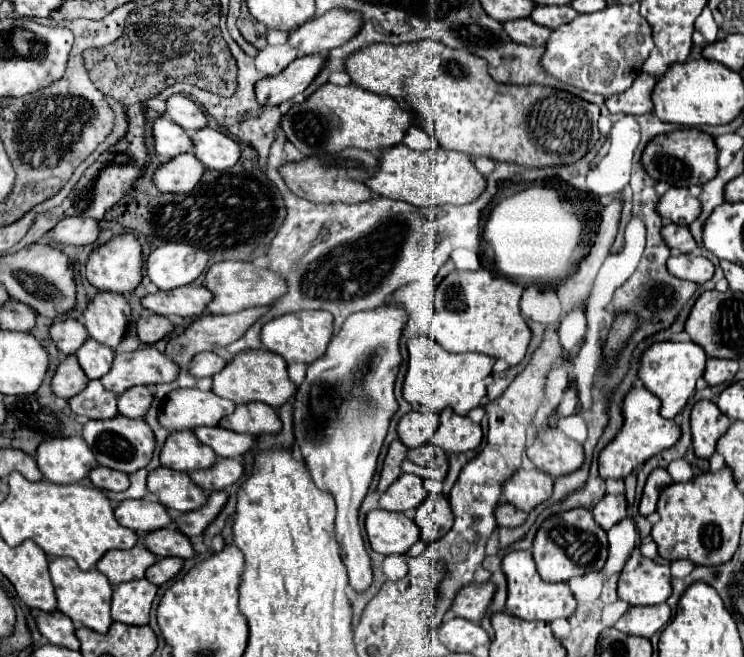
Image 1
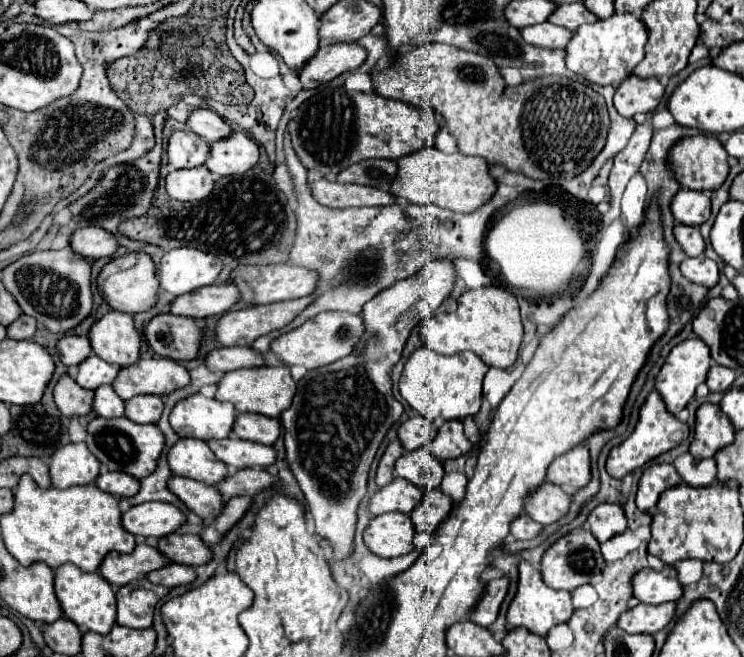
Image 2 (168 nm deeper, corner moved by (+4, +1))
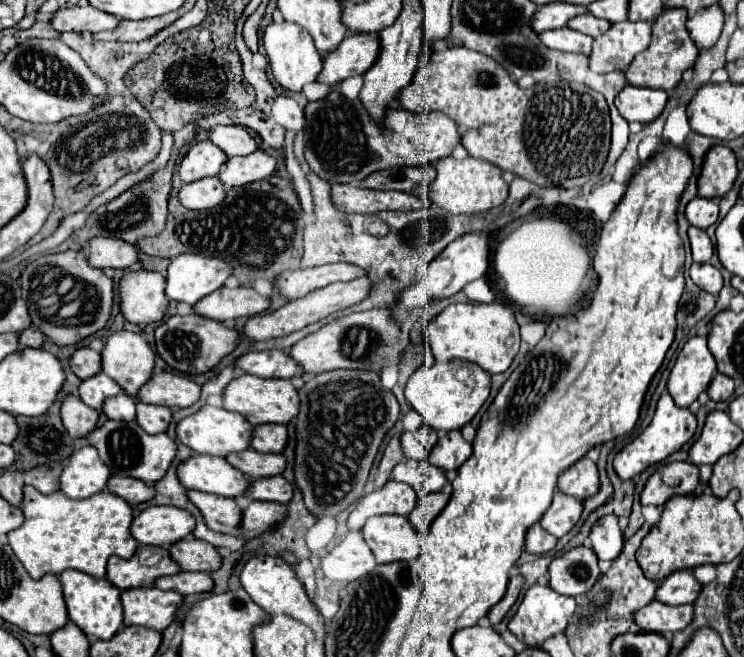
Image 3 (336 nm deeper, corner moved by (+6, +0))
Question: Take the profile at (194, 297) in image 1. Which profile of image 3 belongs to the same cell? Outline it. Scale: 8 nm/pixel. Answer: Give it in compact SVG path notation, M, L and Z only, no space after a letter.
M220 287L218 291L210 293L206 299L200 299L192 309L196 315L228 321L238 317L252 317L264 313L270 305L268 297L258 295L252 287Z

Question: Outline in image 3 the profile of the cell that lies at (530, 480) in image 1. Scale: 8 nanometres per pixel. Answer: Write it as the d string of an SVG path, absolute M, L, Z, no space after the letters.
M556 491L550 509L542 515L540 525L554 537L562 537L566 535L580 519L582 513L582 501L578 501L576 497L570 497L566 493Z

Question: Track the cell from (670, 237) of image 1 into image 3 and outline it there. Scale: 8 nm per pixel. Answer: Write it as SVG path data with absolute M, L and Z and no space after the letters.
M690 227L688 229L688 239L690 239L694 261L698 261L698 263L710 261L714 249L712 249L712 243L710 243L710 237L706 235L706 231L698 229L698 227Z

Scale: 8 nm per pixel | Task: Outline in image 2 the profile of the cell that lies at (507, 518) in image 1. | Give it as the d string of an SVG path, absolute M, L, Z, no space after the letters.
M526 514L516 518L516 522L512 522L512 526L510 526L510 534L516 540L532 540L540 534L540 530L542 530L542 526L538 522L532 522L532 518L528 518Z

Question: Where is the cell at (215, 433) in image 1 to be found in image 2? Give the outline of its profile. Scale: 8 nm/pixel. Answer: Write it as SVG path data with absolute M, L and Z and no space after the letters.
M226 438L220 442L208 442L210 450L218 460L226 462L230 468L254 468L254 466L270 466L276 462L276 450L272 446L254 444L248 440Z

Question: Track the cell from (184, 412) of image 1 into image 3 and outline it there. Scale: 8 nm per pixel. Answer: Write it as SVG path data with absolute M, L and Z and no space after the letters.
M204 405L200 407L194 415L182 419L176 425L176 435L178 439L188 445L192 451L196 453L208 453L208 455L218 455L218 457L226 457L228 453L236 453L236 451L244 451L250 447L250 435L252 435L252 425L246 423L246 419L242 419L242 415L234 413L234 411L226 411L222 407L212 407L212 405Z

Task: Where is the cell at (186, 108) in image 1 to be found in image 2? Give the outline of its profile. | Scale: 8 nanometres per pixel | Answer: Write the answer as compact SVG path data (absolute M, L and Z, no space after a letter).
M200 108L200 110L192 112L186 124L192 132L202 136L210 144L214 144L218 140L224 140L224 138L232 136L232 132L234 132L232 126L224 118L220 118L216 112L212 112L208 108Z

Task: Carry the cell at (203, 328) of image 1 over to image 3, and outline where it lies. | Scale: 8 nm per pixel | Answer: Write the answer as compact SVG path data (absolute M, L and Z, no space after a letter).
M360 277L360 279L354 279L354 281L348 281L348 283L334 283L334 285L328 285L328 287L322 287L318 291L312 291L308 293L306 297L302 299L294 299L294 301L288 301L284 307L280 307L278 311L272 311L272 313L262 313L262 315L254 315L250 317L246 323L244 323L244 335L250 339L250 341L266 341L266 339L274 339L274 337L284 337L292 331L298 331L310 323L316 323L324 317L328 317L330 313L334 311L340 311L340 309L346 309L350 305L356 305L360 303L370 291L370 281L368 277Z

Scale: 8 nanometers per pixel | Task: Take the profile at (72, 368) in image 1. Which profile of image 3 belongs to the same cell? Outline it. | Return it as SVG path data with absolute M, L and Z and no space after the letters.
M66 395L60 407L60 417L70 437L86 437L96 427L98 411L86 407L86 403L82 403L80 397Z

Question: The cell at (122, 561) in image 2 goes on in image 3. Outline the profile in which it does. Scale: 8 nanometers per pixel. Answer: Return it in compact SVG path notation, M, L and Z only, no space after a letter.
M160 549L160 553L162 553L162 559L156 565L142 565L138 553L134 553L134 557L130 559L110 557L106 577L112 585L116 585L122 591L132 587L150 587L158 577L174 575L180 571L180 567L168 555L166 549Z

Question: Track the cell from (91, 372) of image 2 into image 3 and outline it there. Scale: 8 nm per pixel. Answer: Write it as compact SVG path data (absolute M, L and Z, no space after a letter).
M98 373L98 375L92 375L90 379L84 379L80 383L80 399L94 407L96 411L100 411L102 403L106 397L112 397L112 395L118 395L122 391L122 387L118 387L118 383L114 383L114 379L110 379L106 373Z

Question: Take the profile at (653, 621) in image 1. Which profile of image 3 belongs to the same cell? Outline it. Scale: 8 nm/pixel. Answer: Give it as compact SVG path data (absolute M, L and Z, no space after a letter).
M652 601L642 611L634 613L634 623L642 631L668 635L684 629L692 621L692 605L664 605L660 601Z

